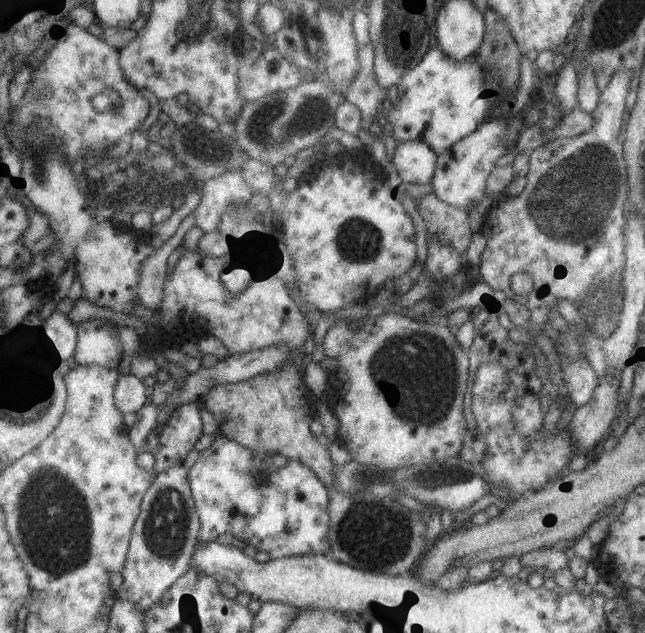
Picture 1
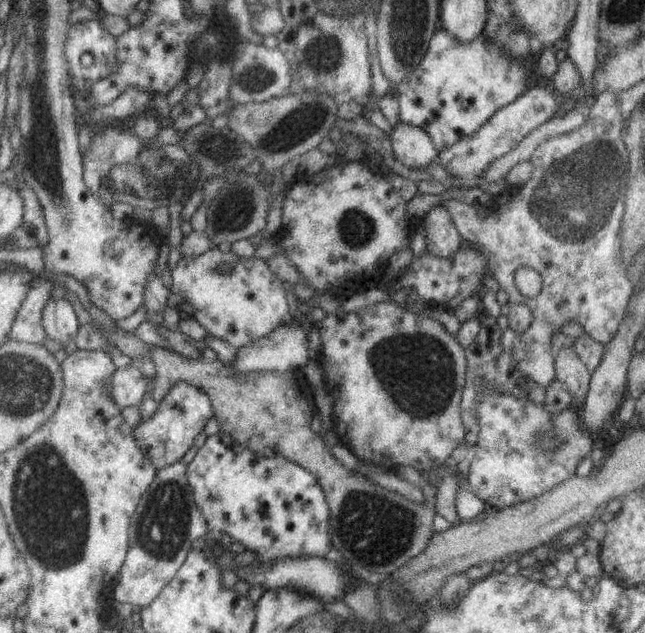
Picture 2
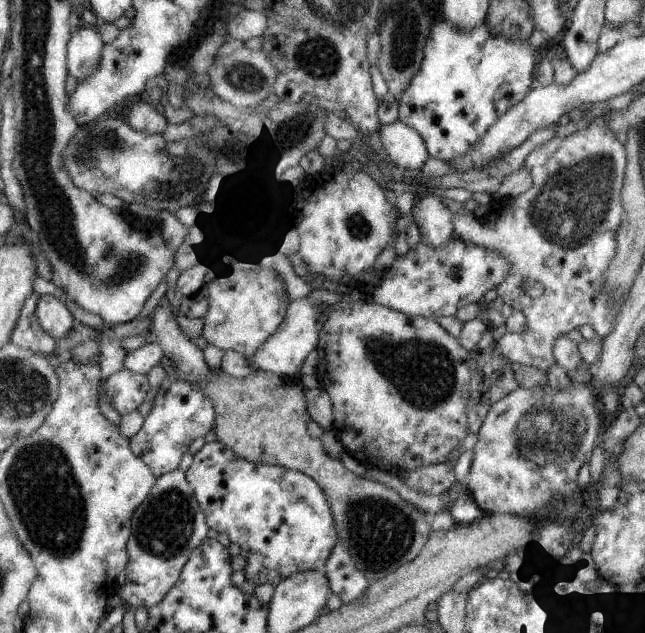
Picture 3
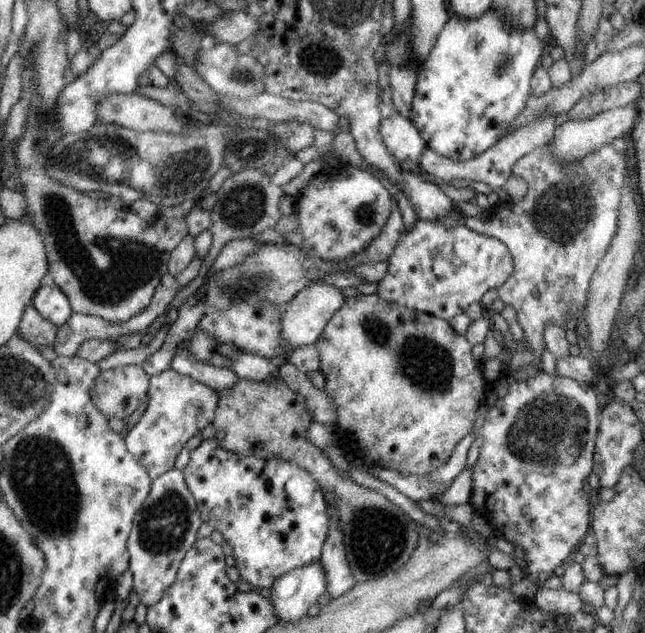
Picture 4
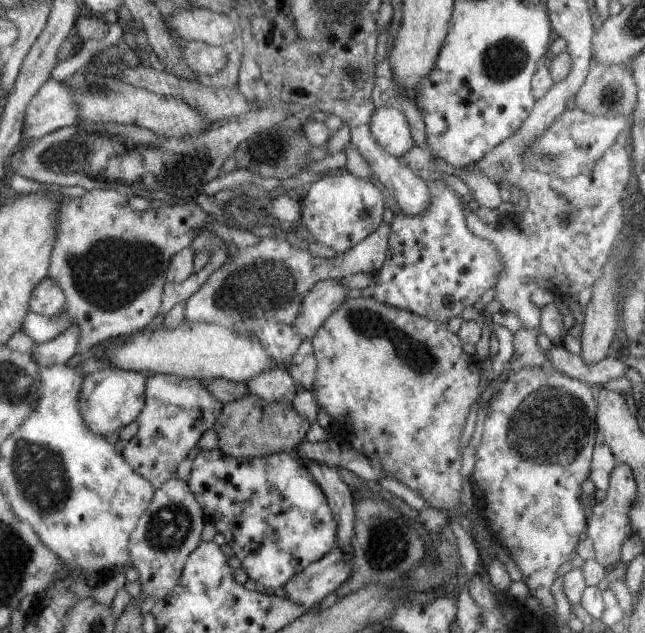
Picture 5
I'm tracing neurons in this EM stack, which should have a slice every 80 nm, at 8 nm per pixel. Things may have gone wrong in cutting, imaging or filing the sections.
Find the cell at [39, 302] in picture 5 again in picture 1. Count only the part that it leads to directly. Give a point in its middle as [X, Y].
[60, 339]

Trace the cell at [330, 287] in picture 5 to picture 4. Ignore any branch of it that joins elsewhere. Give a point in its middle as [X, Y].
[307, 314]

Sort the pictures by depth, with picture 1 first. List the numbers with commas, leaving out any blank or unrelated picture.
1, 2, 3, 4, 5

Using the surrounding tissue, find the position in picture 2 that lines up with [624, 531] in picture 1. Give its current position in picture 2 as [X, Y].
[629, 530]

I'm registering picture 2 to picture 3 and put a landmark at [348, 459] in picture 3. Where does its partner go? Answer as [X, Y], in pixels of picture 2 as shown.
[347, 456]

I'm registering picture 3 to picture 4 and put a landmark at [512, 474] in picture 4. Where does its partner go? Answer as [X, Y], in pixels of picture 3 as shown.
[510, 473]

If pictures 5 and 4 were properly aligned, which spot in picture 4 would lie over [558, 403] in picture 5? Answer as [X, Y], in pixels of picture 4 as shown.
[557, 403]

